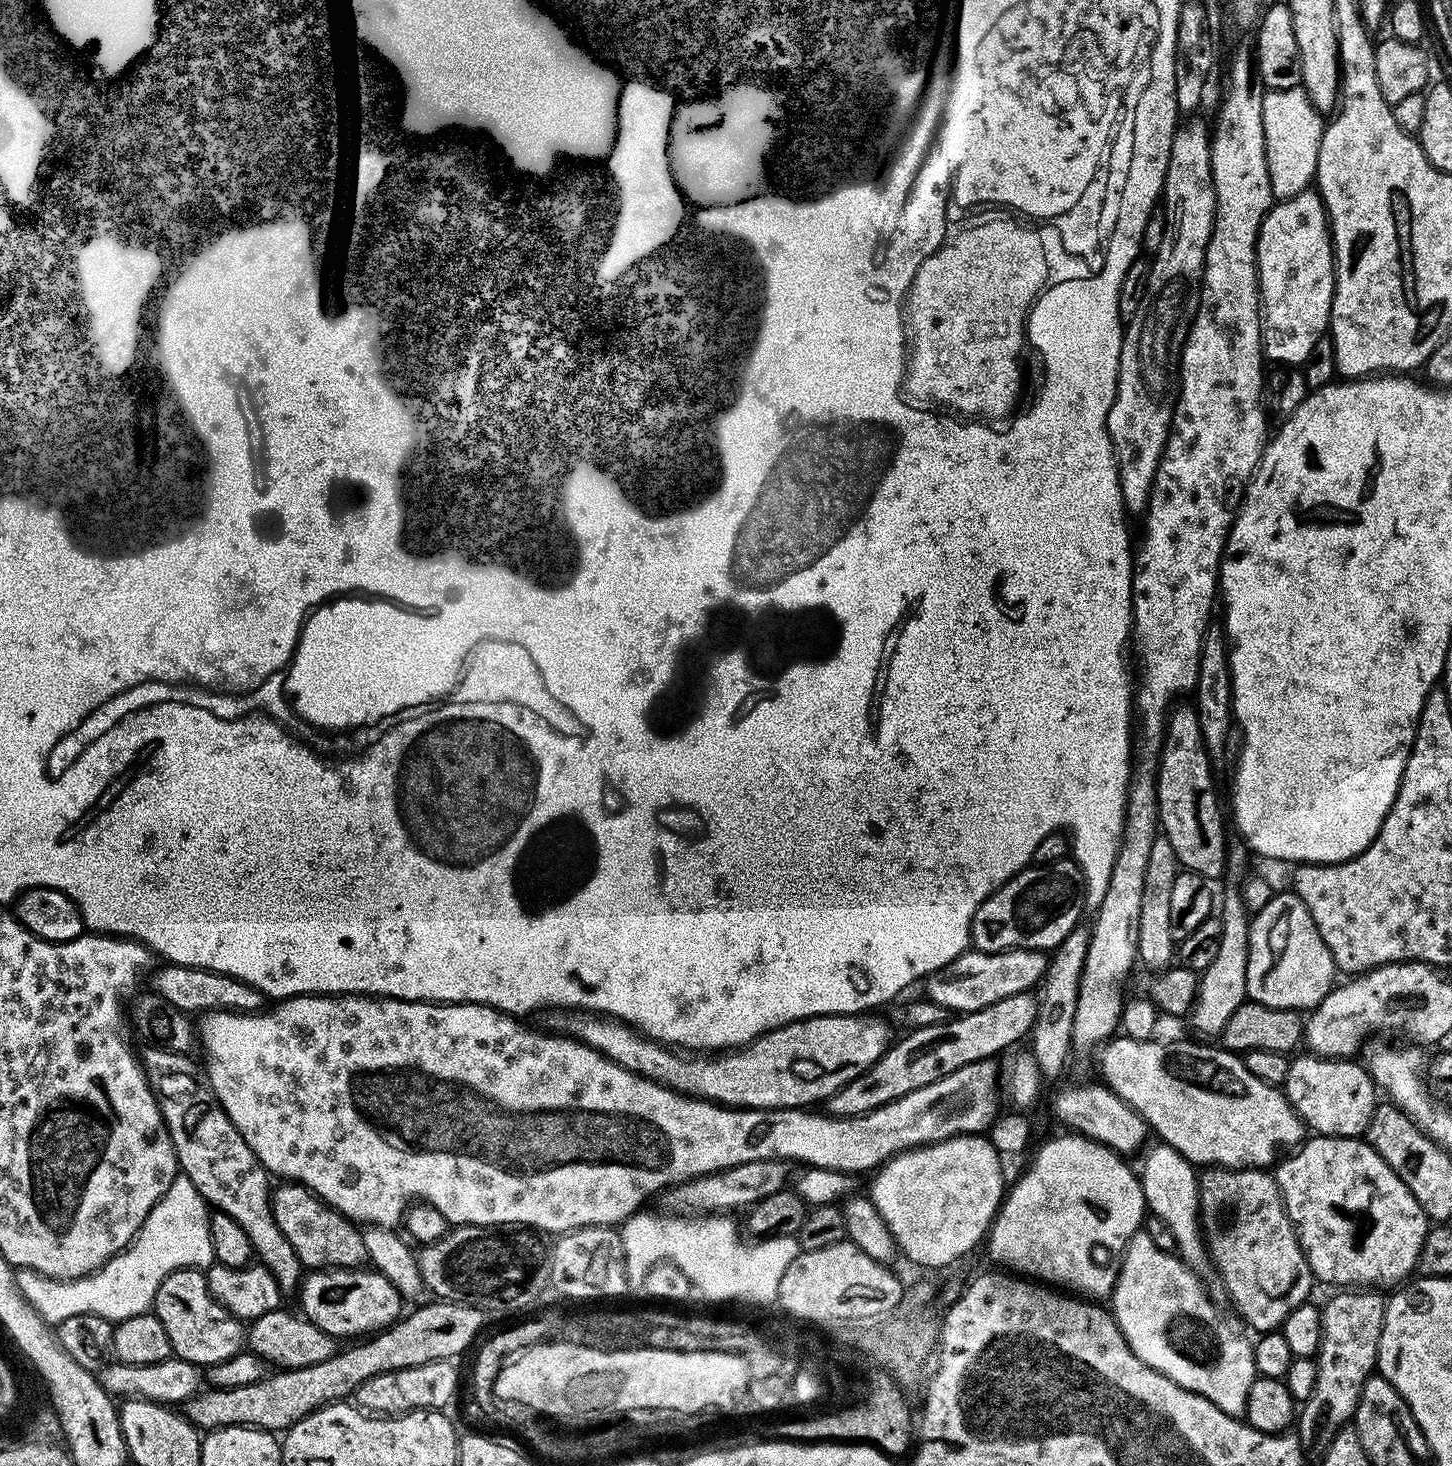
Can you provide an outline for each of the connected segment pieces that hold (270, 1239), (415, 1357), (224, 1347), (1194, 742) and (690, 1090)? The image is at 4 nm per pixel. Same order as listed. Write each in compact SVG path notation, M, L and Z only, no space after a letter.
M155 1046L145 1047L145 1052L139 1053L138 1059L144 1065L144 1073L148 1079L148 1085L156 1095L156 1101L160 1107L162 1118L166 1122L166 1130L172 1139L172 1145L176 1151L176 1163L179 1171L194 1182L198 1194L202 1194L205 1204L211 1206L217 1212L230 1214L238 1226L250 1238L253 1253L258 1257L259 1263L274 1274L281 1293L295 1293L302 1283L302 1265L298 1254L294 1254L294 1246L286 1242L282 1230L278 1230L278 1222L274 1220L272 1213L273 1189L268 1188L270 1173L258 1162L254 1150L246 1146L246 1138L238 1134L234 1122L226 1114L226 1110L218 1102L218 1098L212 1093L211 1087L206 1083L205 1077L192 1065L192 1056L182 1052L171 1052L165 1048Z
M432 1302L416 1308L412 1313L401 1315L391 1328L385 1328L369 1338L356 1342L353 1348L344 1347L336 1351L326 1362L318 1362L305 1368L289 1368L276 1370L264 1375L260 1381L249 1385L235 1385L232 1388L209 1387L209 1392L200 1390L182 1404L182 1415L201 1433L217 1432L220 1428L261 1428L263 1432L283 1434L293 1428L298 1421L306 1418L314 1410L324 1408L327 1404L347 1401L355 1397L358 1386L378 1374L386 1374L394 1370L406 1370L414 1366L422 1366L439 1360L452 1360L460 1356L472 1343L477 1343L476 1335L484 1324L485 1313L479 1308L471 1308L469 1304L451 1302Z
M199 1268L174 1270L158 1286L151 1311L170 1338L172 1356L197 1366L222 1364L240 1354L246 1344L246 1328L210 1294L207 1275Z
M1177 703L1169 711L1164 729L1164 743L1156 769L1156 801L1160 815L1158 828L1170 846L1174 846L1181 869L1216 882L1226 872L1226 816L1220 813L1220 800L1216 797L1216 784L1212 781L1214 764L1204 745L1195 703L1184 703Z
M548 1010L543 1016L543 1027L549 1033L580 1040L618 1066L637 1072L664 1088L730 1108L804 1110L816 1106L812 1104L827 1101L842 1086L858 1078L866 1069L873 1068L894 1040L893 1025L887 1019L879 1020L876 1014L811 1016L765 1032L739 1050L689 1054L649 1040L631 1024L611 1016L580 1010Z

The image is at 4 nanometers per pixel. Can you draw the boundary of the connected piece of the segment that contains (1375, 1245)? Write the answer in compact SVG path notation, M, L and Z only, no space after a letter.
M1319 1134L1311 1138L1313 1140L1305 1139L1295 1149L1292 1155L1296 1156L1281 1159L1275 1165L1274 1175L1280 1195L1290 1202L1288 1216L1313 1277L1319 1283L1321 1280L1324 1284L1340 1284L1336 1286L1371 1286L1376 1290L1403 1285L1417 1271L1420 1251L1430 1227L1428 1216L1422 1206L1418 1206L1418 1198L1410 1194L1390 1166L1376 1158L1368 1160L1370 1148L1363 1139Z

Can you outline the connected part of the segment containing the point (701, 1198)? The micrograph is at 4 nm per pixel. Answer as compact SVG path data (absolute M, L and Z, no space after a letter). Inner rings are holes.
M759 1160L742 1162L733 1168L723 1168L721 1172L710 1172L706 1176L696 1176L682 1184L673 1184L663 1193L662 1199L672 1214L732 1214L735 1208L751 1209L762 1198L775 1192L785 1191L788 1180L787 1160Z

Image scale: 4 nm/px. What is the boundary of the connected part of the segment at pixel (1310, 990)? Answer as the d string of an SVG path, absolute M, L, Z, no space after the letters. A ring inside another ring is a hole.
M1294 932L1290 936L1290 947L1287 955L1277 959L1276 966L1264 980L1250 982L1247 997L1255 1004L1271 1008L1294 1008L1311 1010L1317 1008L1327 998L1334 987L1332 979L1338 976L1338 969L1326 942L1321 939L1314 942L1304 942L1306 936L1302 932ZM1305 1008L1305 1009L1304 1009Z

